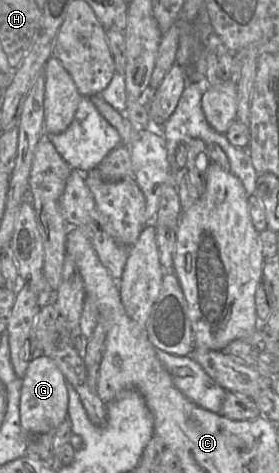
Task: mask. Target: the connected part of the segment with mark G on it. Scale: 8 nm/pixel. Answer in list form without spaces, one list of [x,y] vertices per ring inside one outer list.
[[[48,356],[34,358],[22,378],[20,398],[21,427],[27,436],[54,433],[68,416],[69,395],[66,379]]]

